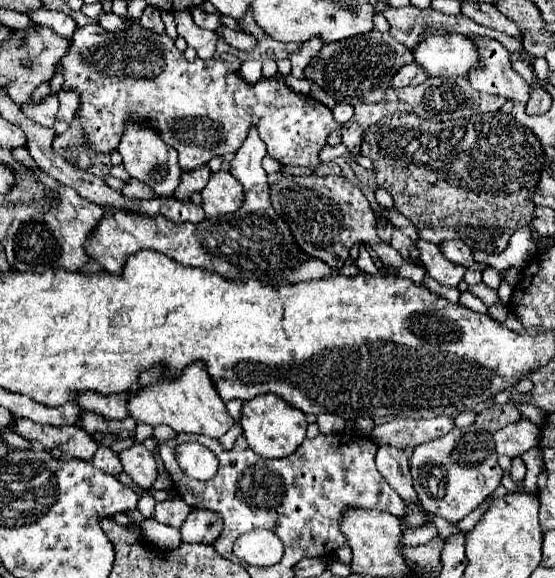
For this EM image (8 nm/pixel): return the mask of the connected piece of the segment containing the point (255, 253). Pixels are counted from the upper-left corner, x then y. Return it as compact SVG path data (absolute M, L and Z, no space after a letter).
M251 129L247 141L235 153L229 169L245 191L245 201L239 211L223 215L219 219L177 225L163 215L145 217L131 211L107 211L93 237L85 243L87 253L113 275L123 273L127 257L135 255L141 249L161 251L165 255L171 255L179 263L203 267L207 271L223 275L225 279L239 281L259 279L263 283L299 283L339 275L341 269L329 267L325 261L315 261L315 257L307 257L307 253L303 253L299 245L295 245L295 239L291 239L291 229L287 229L287 223L275 213L269 199L269 181L265 169L261 167L265 155L267 151L263 141L259 139L257 131Z

